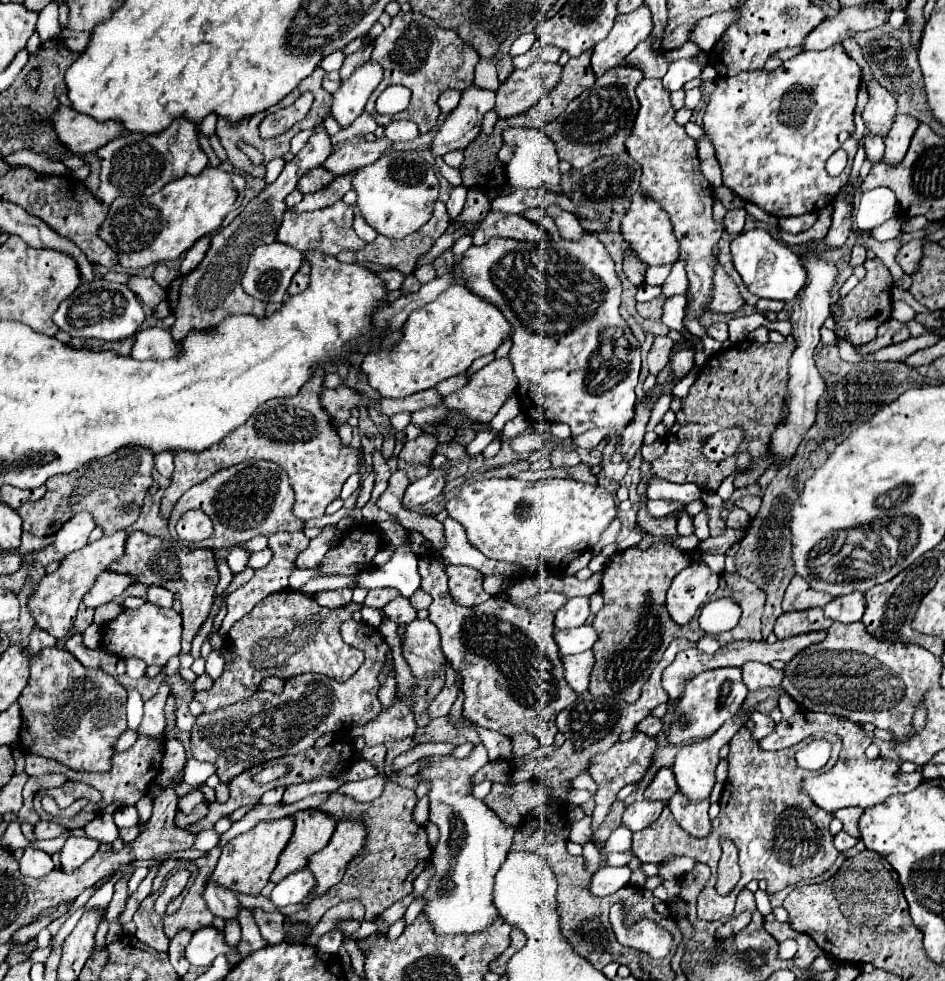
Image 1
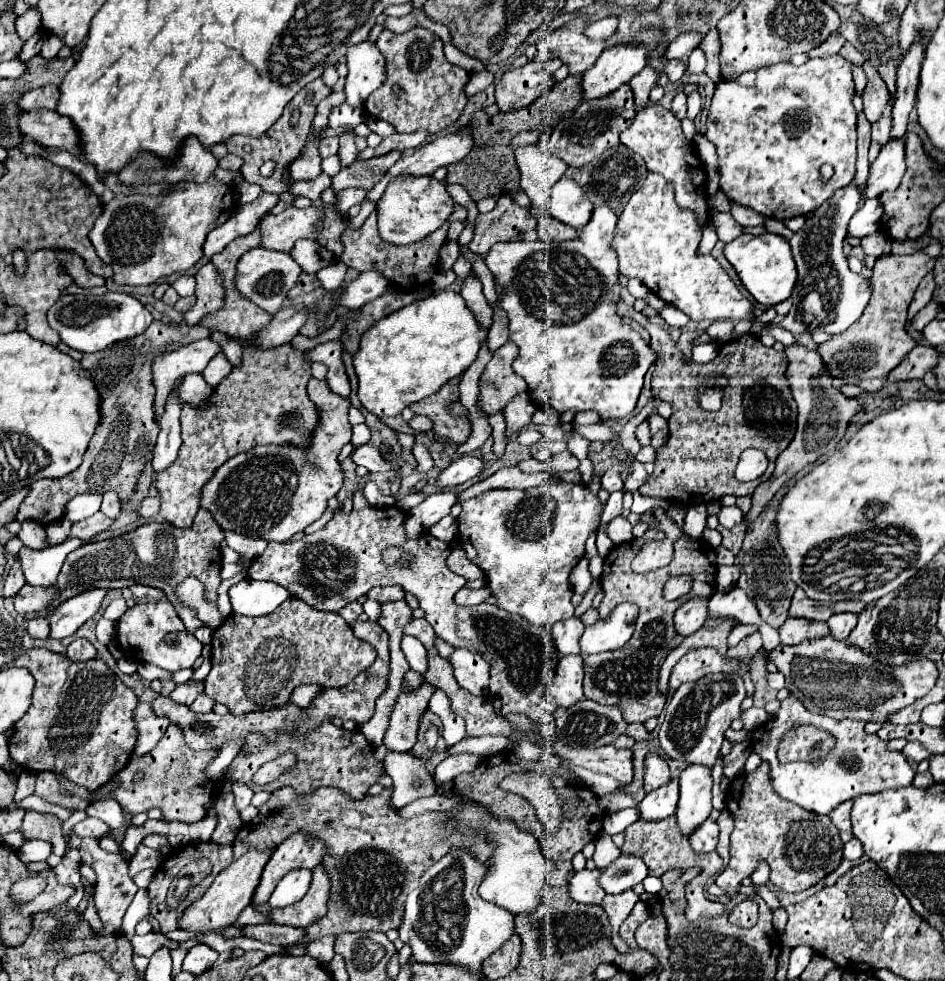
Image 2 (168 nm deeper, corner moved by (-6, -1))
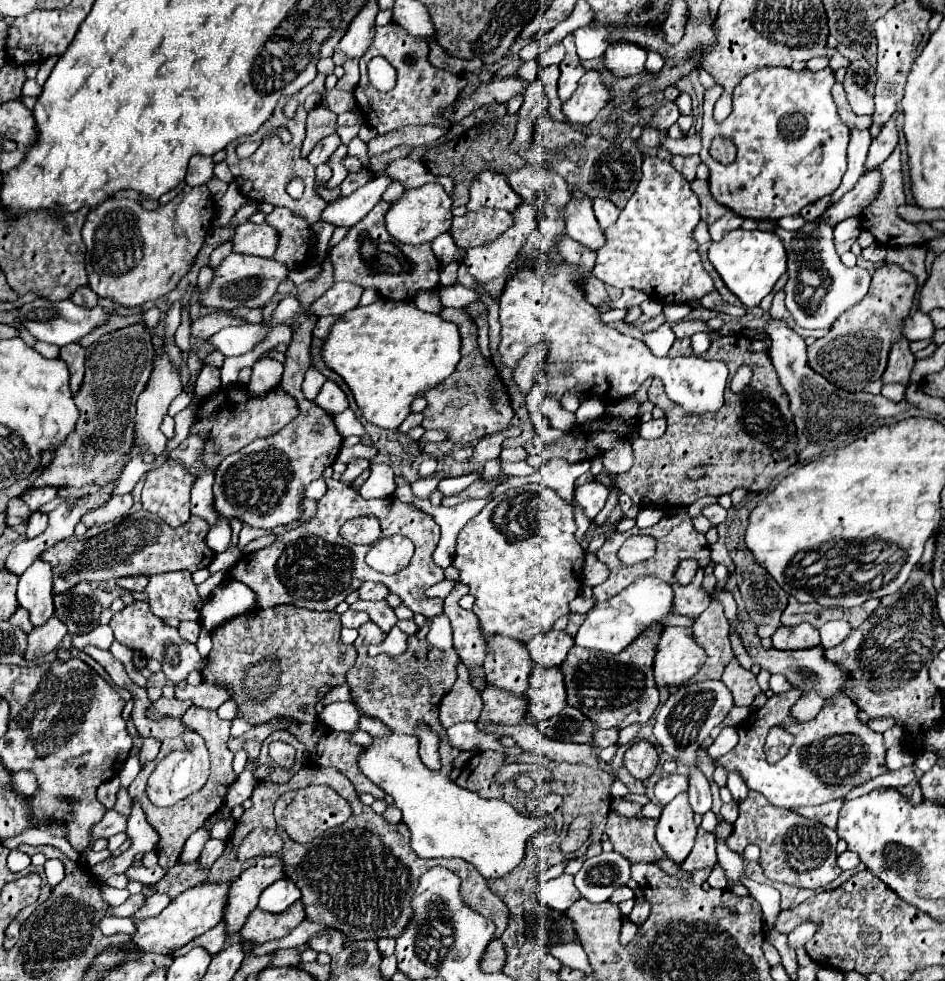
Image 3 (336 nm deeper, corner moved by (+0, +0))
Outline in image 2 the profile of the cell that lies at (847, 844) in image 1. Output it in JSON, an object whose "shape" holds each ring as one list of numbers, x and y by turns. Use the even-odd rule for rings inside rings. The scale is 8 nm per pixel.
{"shape":[[853,838,851,842,847,842,847,844,843,846,843,858,845,858,845,860,855,862,855,860,859,860,861,856,863,856,863,850,861,850,861,844,857,842,857,838]]}

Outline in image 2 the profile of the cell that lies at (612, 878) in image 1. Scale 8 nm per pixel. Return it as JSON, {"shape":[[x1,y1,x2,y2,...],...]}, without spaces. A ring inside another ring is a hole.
{"shape":[[597,870,575,872,567,884,569,896,579,904,599,904,605,896,601,886,597,886]]}

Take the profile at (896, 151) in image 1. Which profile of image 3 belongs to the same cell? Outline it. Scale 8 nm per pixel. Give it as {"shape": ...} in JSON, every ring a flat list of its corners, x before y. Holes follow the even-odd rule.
{"shape":[[871,169,871,173,863,173,863,177,857,181,857,185,849,193,845,193,843,201,835,203,829,209,829,213,827,213,829,223,837,225,839,221,843,221,847,217,861,215,863,209,867,205,871,205,871,201,877,197,879,185,883,185,883,179,879,177,879,169]]}

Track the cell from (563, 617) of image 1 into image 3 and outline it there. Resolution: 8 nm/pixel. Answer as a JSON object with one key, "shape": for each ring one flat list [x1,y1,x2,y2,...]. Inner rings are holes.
{"shape":[[551,629,547,633,541,633,537,637,533,637,527,643,531,657,535,661,535,665,539,667,555,667,561,665,569,653,569,649,573,647,573,637,567,635,565,631,557,631]]}

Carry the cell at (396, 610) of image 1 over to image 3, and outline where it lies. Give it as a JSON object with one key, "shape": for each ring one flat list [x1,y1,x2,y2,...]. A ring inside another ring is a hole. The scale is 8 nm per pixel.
{"shape":[[359,599,351,605,351,609,365,611,371,617,371,621,383,629,383,633,389,633,397,625,395,611,389,607,387,601,361,601]]}

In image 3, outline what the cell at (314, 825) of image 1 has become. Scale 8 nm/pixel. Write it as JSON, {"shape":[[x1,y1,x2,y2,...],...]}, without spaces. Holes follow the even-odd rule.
{"shape":[[279,855,259,857,253,867,233,879,225,909,227,933,235,933,245,925,247,915,257,907,261,891,277,879,283,879,283,861,279,861]]}

